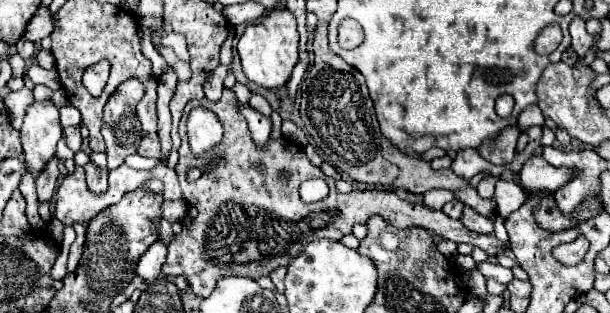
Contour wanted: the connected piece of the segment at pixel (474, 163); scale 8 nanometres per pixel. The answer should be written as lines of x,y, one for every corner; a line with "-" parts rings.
458,150
456,158
454,158
454,162
452,162
452,170
454,170
458,176
470,180
474,174
478,174
478,172
482,172
482,170
490,170
490,172
494,174
494,172
504,170
504,166
492,166
492,164
486,162
476,150

